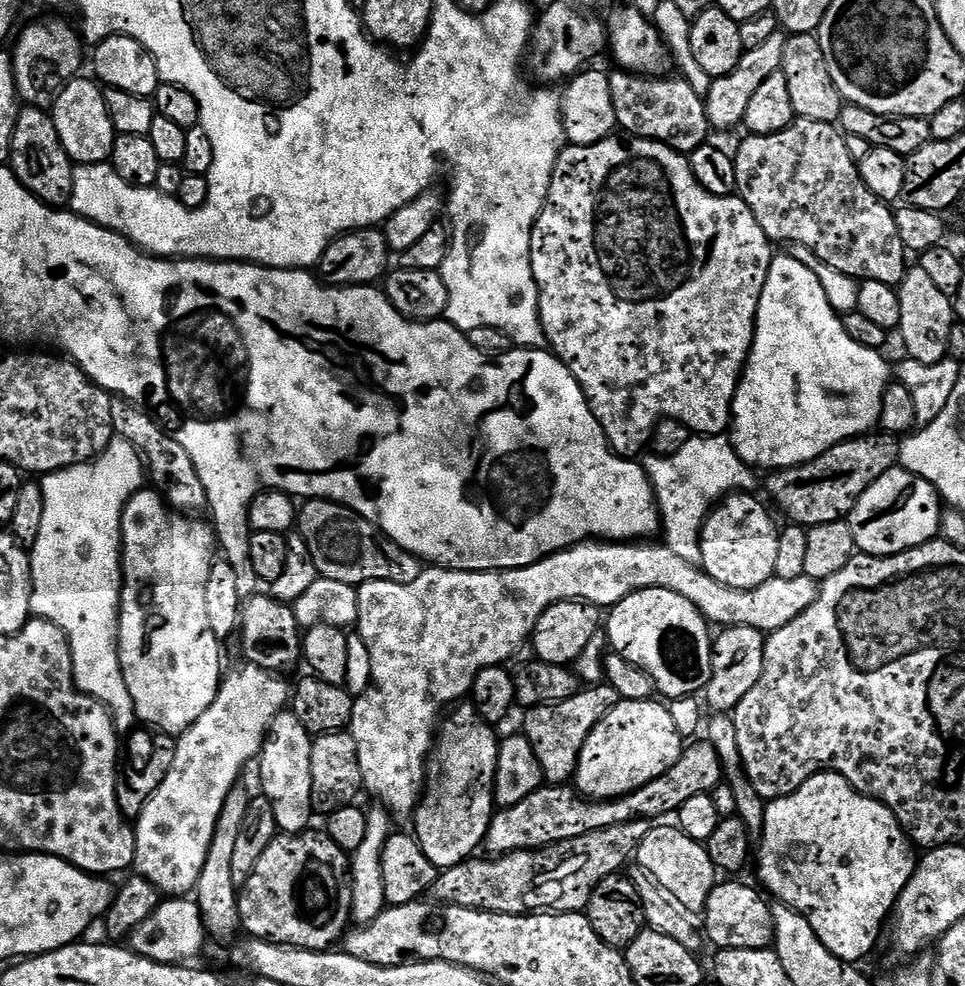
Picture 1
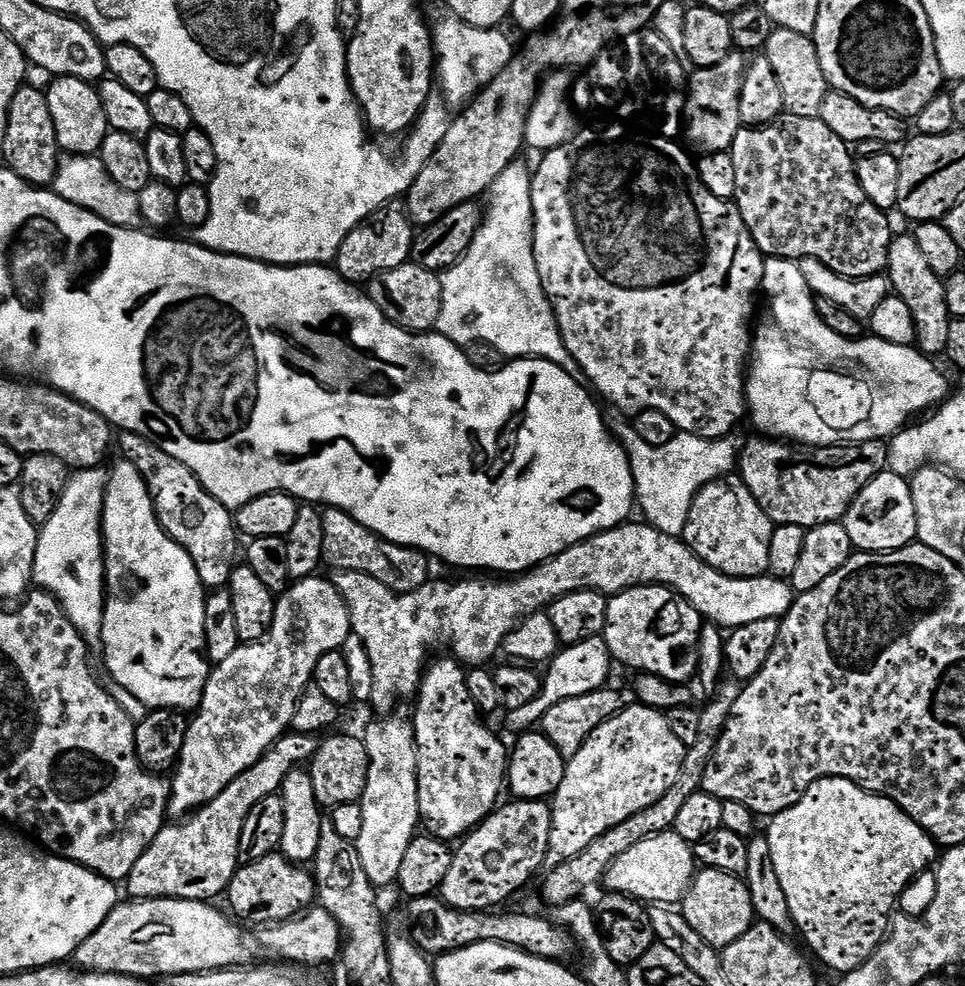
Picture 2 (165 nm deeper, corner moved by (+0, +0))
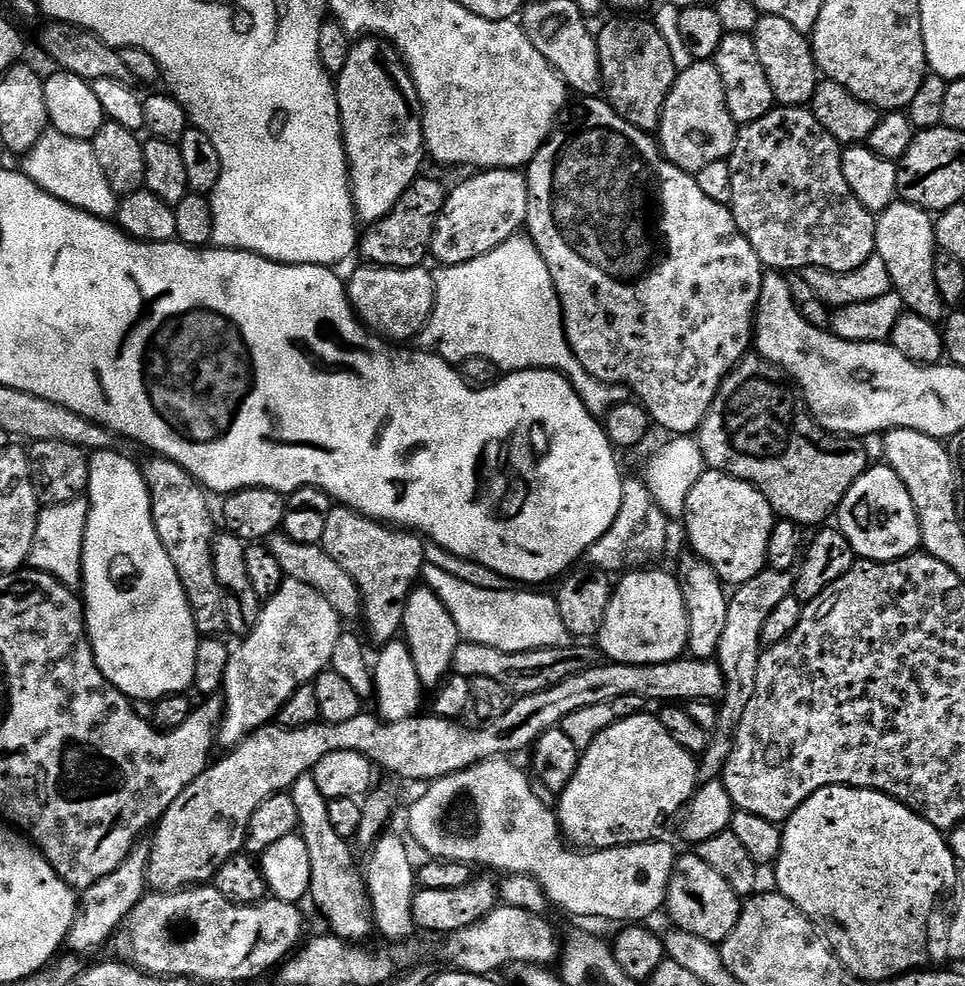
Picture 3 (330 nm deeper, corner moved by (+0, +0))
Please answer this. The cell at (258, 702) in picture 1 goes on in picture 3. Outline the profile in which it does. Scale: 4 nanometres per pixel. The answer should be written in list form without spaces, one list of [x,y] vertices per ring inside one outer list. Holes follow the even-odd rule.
[[[285,579],[284,585],[261,607],[260,617],[249,636],[231,649],[232,657],[226,666],[226,678],[222,695],[224,697],[224,719],[220,722],[218,744],[221,749],[231,750],[241,744],[251,732],[256,732],[279,717],[282,706],[303,684],[315,681],[321,672],[332,663],[334,645],[342,631],[342,617],[310,586],[297,580]]]

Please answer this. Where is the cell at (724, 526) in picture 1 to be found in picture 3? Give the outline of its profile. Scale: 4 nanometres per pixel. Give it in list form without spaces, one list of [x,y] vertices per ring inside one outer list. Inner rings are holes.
[[[705,470],[694,482],[694,490],[686,498],[682,525],[688,531],[688,544],[701,556],[728,586],[750,582],[768,568],[766,546],[770,546],[770,530],[777,522],[770,502],[753,484],[727,476],[725,472]]]

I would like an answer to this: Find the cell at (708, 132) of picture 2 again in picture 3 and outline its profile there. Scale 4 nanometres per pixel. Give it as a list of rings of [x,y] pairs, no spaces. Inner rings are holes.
[[[712,60],[695,61],[689,68],[677,75],[670,94],[664,100],[660,110],[660,126],[658,129],[658,145],[664,159],[683,172],[695,173],[702,166],[710,166],[710,162],[727,160],[734,150],[734,142],[738,126],[726,106],[726,98],[722,90],[722,78],[718,78],[718,70]]]

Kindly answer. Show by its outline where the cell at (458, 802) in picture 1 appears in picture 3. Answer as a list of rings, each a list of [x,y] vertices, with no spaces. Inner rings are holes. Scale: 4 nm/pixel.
[[[425,586],[413,587],[408,595],[408,601],[404,604],[402,636],[410,646],[410,652],[414,654],[414,664],[418,666],[418,678],[425,689],[435,689],[453,671],[458,660],[458,649],[462,643],[454,618],[450,616],[438,594],[432,593]]]

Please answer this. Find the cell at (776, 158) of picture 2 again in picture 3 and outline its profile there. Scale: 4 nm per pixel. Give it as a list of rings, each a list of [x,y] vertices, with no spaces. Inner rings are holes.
[[[773,107],[758,122],[743,125],[737,131],[734,150],[727,162],[732,187],[732,217],[740,233],[750,242],[761,265],[768,270],[824,268],[828,272],[858,270],[862,262],[876,255],[877,217],[850,190],[842,174],[842,146],[814,118],[811,107]]]

